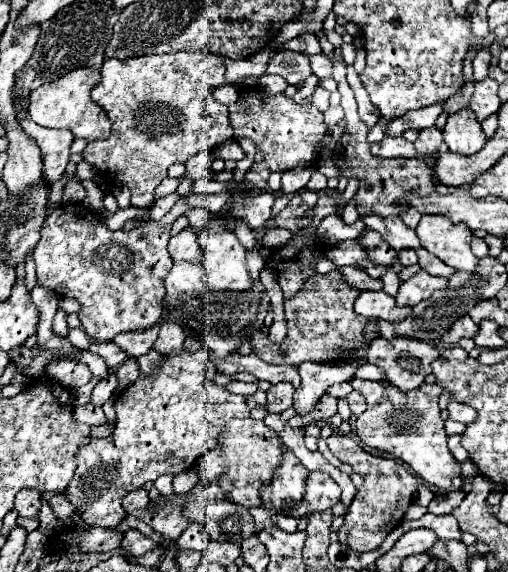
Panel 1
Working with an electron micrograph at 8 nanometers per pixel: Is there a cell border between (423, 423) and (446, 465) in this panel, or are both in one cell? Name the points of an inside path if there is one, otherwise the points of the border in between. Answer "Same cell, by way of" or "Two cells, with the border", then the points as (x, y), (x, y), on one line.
Same cell, by way of (424, 441)

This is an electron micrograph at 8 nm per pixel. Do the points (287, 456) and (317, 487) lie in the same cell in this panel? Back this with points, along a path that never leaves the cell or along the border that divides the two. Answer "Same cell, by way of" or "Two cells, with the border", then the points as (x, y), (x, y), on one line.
Two cells, with the border (288, 514), (289, 509), (299, 506), (301, 504), (301, 501), (304, 499), (305, 485), (308, 481), (309, 472)

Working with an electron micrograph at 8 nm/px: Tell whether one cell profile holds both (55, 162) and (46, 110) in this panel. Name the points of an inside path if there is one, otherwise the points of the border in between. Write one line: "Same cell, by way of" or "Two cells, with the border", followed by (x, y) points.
Two cells, with the border (27, 117), (36, 122), (36, 124), (49, 129), (69, 129), (75, 139)

